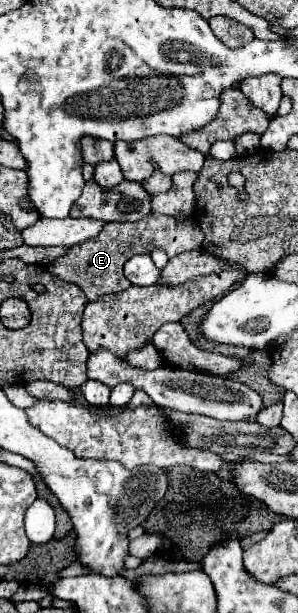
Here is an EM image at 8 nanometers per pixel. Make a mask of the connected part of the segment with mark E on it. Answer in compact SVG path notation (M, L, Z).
M151 213L141 221L133 221L133 223L117 223L117 221L105 223L103 231L97 237L69 247L65 255L51 261L47 269L59 279L79 285L89 301L97 301L103 295L119 293L131 285L123 275L123 265L133 255L151 253L153 249L163 249L169 257L175 257L189 249L199 249L201 243L203 243L203 233L197 223L179 223L173 217Z

